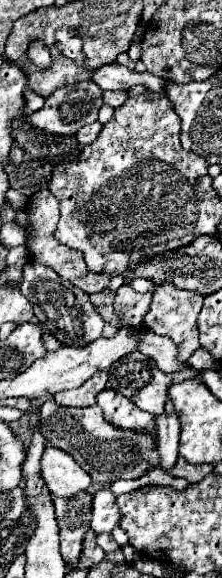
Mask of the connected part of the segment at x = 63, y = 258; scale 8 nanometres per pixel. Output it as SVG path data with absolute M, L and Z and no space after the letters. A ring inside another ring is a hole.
M38 191L38 193L34 193L34 195L28 199L26 215L28 215L28 223L30 223L26 247L28 247L28 255L30 255L30 259L32 259L34 263L52 267L62 279L68 279L70 283L74 283L74 287L80 287L80 289L86 291L86 293L98 293L98 291L102 291L102 289L108 287L108 281L112 279L112 275L88 271L82 251L70 249L70 247L66 247L66 245L62 245L62 243L56 241L54 231L56 231L56 223L58 223L60 211L58 211L58 199L56 199L50 191Z

